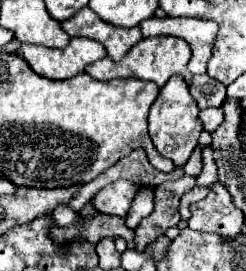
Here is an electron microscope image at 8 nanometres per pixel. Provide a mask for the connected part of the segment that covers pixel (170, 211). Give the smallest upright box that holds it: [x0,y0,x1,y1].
[134,176,196,248]

